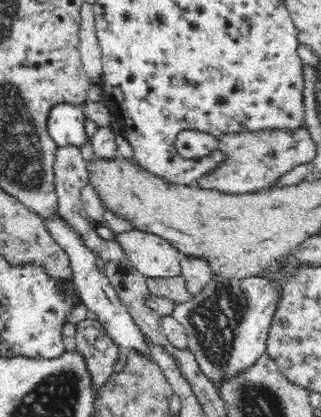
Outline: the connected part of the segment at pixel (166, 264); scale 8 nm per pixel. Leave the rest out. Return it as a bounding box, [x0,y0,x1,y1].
[115,229,181,277]

